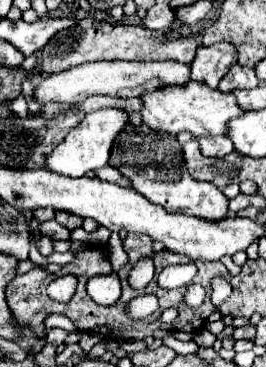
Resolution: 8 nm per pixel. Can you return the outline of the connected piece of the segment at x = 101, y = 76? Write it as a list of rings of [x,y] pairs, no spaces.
[[[90,62],[70,68],[62,74],[46,76],[34,90],[34,98],[44,106],[48,102],[62,102],[62,104],[76,104],[84,102],[90,96],[110,96],[110,98],[132,98],[140,96],[142,92],[152,92],[166,84],[186,84],[190,80],[190,68],[178,62]]]

